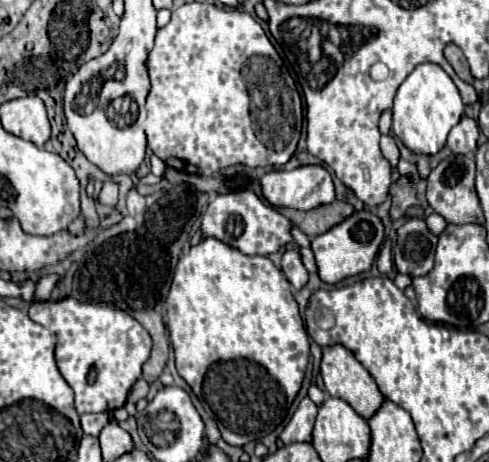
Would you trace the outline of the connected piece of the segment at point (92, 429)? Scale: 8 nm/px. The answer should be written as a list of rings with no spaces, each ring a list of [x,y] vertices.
[[[102,412],[102,414],[82,414],[80,422],[82,422],[84,434],[98,436],[100,430],[110,422],[110,414],[108,412]]]

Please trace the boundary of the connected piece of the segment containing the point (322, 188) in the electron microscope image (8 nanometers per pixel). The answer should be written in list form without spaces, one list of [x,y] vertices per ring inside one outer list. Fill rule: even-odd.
[[[298,166],[294,170],[274,170],[262,176],[262,194],[272,206],[286,206],[294,210],[312,210],[322,204],[330,204],[336,200],[334,182],[326,168],[322,166]]]

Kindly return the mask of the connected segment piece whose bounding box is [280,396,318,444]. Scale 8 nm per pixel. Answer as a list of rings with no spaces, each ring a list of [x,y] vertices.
[[[306,396],[298,410],[294,412],[292,420],[288,422],[288,426],[284,428],[280,440],[284,444],[294,444],[294,442],[312,442],[312,428],[314,428],[314,420],[318,414],[318,406]]]

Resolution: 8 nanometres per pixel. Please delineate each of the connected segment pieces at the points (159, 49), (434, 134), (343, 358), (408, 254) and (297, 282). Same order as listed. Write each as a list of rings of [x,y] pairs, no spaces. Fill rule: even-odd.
[[[192,2],[176,8],[170,22],[158,30],[154,48],[148,56],[148,72],[152,90],[148,94],[146,136],[150,150],[170,168],[212,176],[220,168],[232,164],[248,164],[250,168],[268,164],[268,148],[256,138],[250,118],[250,96],[242,80],[242,66],[254,54],[266,54],[280,60],[262,26],[244,10],[226,10],[206,2]]]
[[[420,64],[400,84],[392,106],[392,130],[414,154],[434,156],[444,144],[450,128],[458,124],[464,112],[460,92],[452,78],[438,64]]]
[[[330,346],[330,348],[324,348],[322,350],[324,356],[322,356],[322,364],[320,364],[320,372],[322,372],[322,378],[324,378],[324,386],[328,390],[328,394],[332,398],[340,398],[344,402],[348,402],[362,418],[372,418],[378,408],[382,406],[384,402],[384,394],[380,392],[376,380],[370,376],[370,372],[352,356],[352,352],[348,352],[344,346]]]
[[[412,218],[398,230],[398,242],[394,246],[394,264],[400,274],[424,276],[434,266],[436,240],[424,218]]]
[[[298,244],[290,246],[284,256],[282,256],[282,272],[286,274],[288,282],[292,284],[294,290],[300,290],[302,286],[306,286],[308,282],[308,272],[302,264],[302,258],[300,258],[300,248]]]

